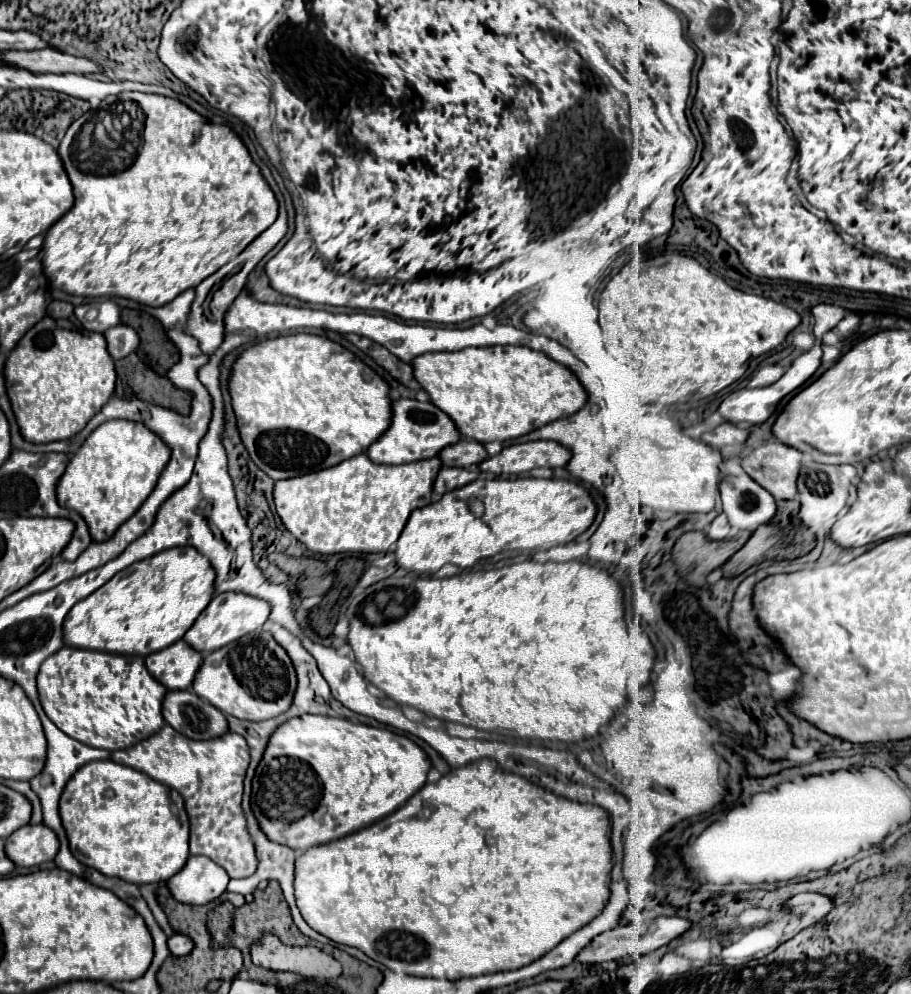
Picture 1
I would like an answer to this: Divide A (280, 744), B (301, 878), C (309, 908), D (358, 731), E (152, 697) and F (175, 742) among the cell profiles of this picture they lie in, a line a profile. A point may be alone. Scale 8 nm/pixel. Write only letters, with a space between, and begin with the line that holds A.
A D
B C
E
F

